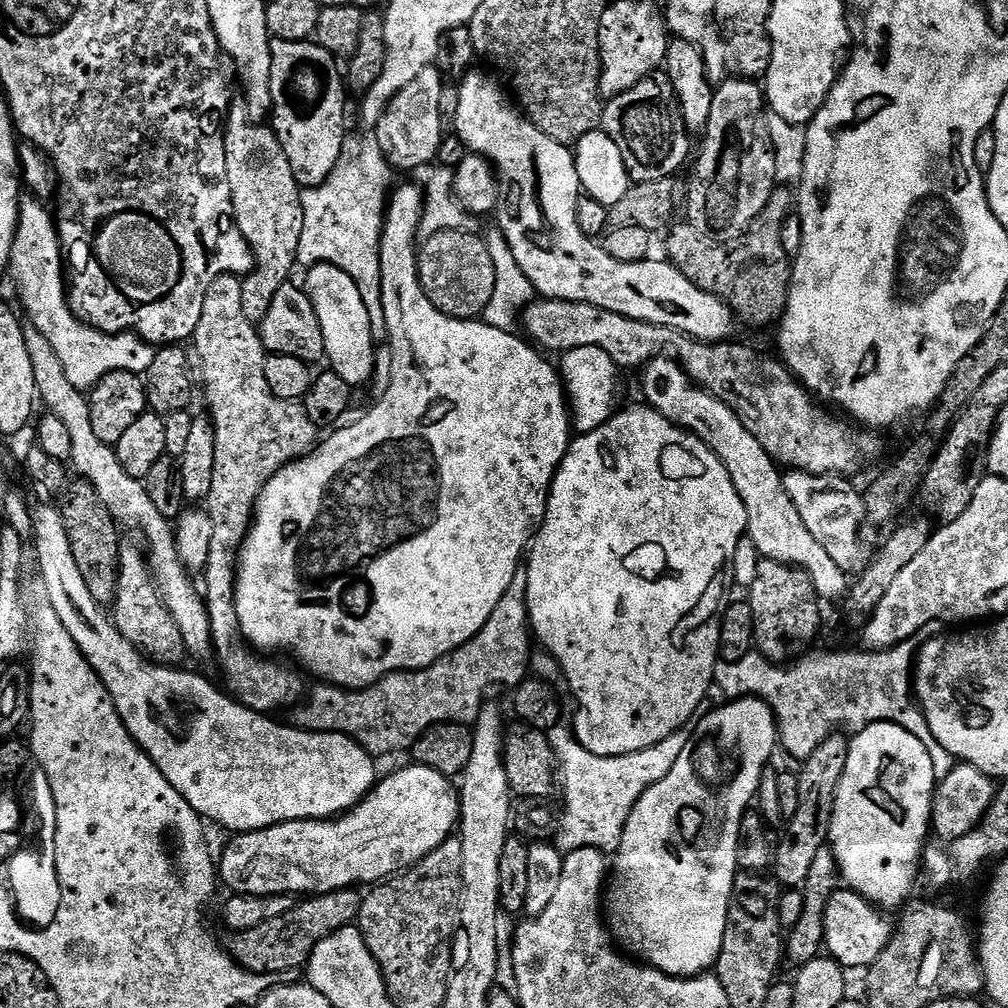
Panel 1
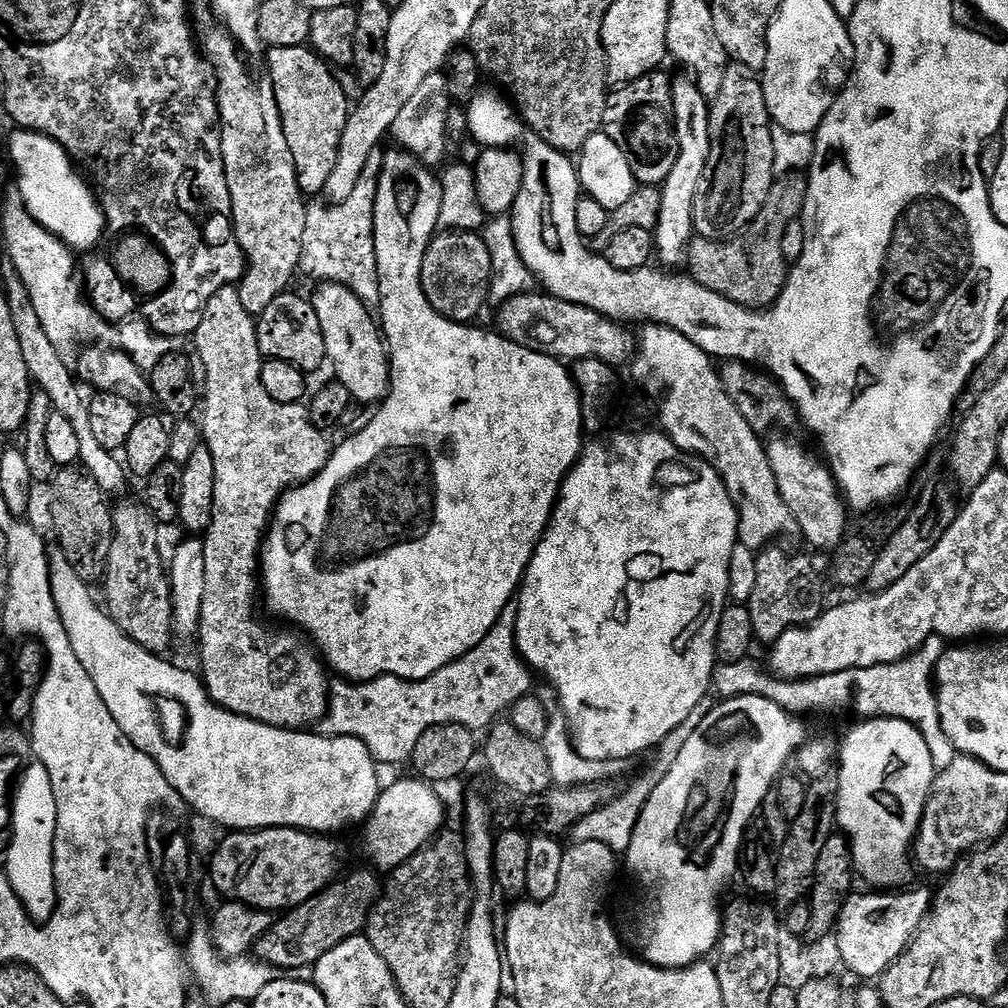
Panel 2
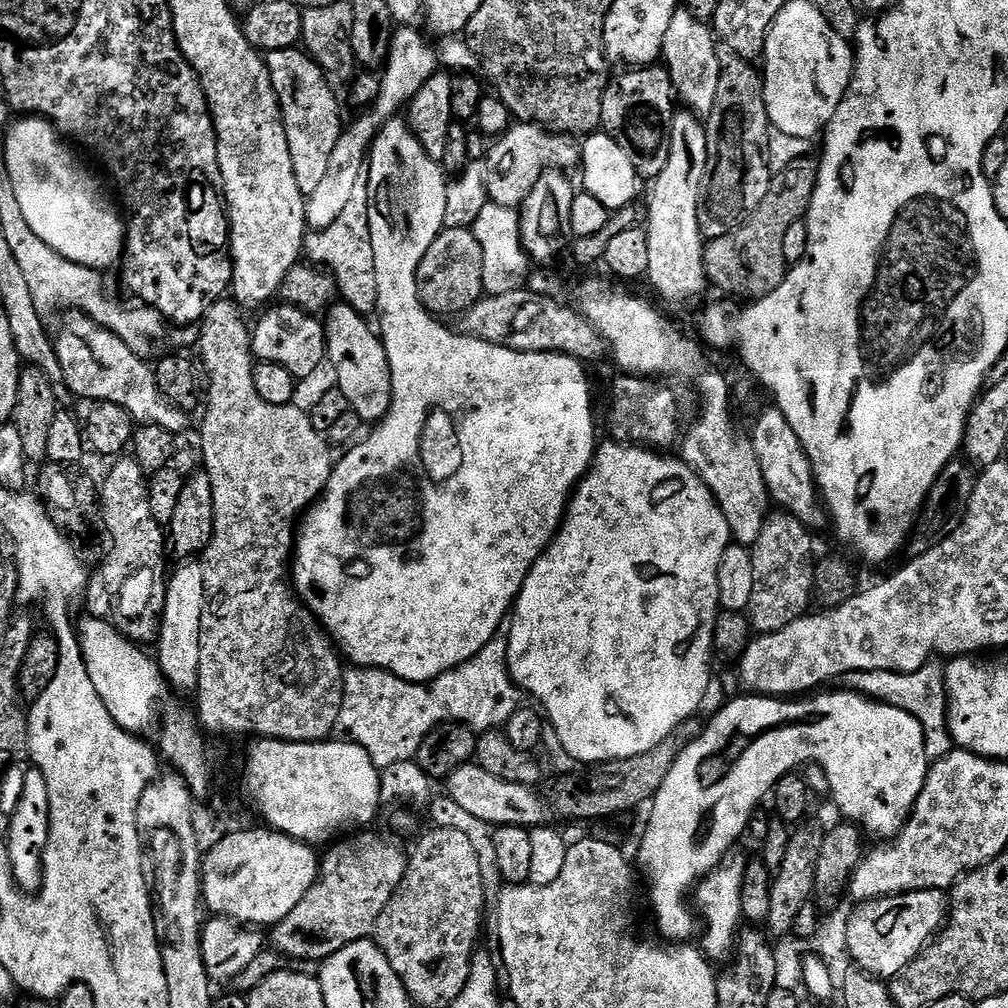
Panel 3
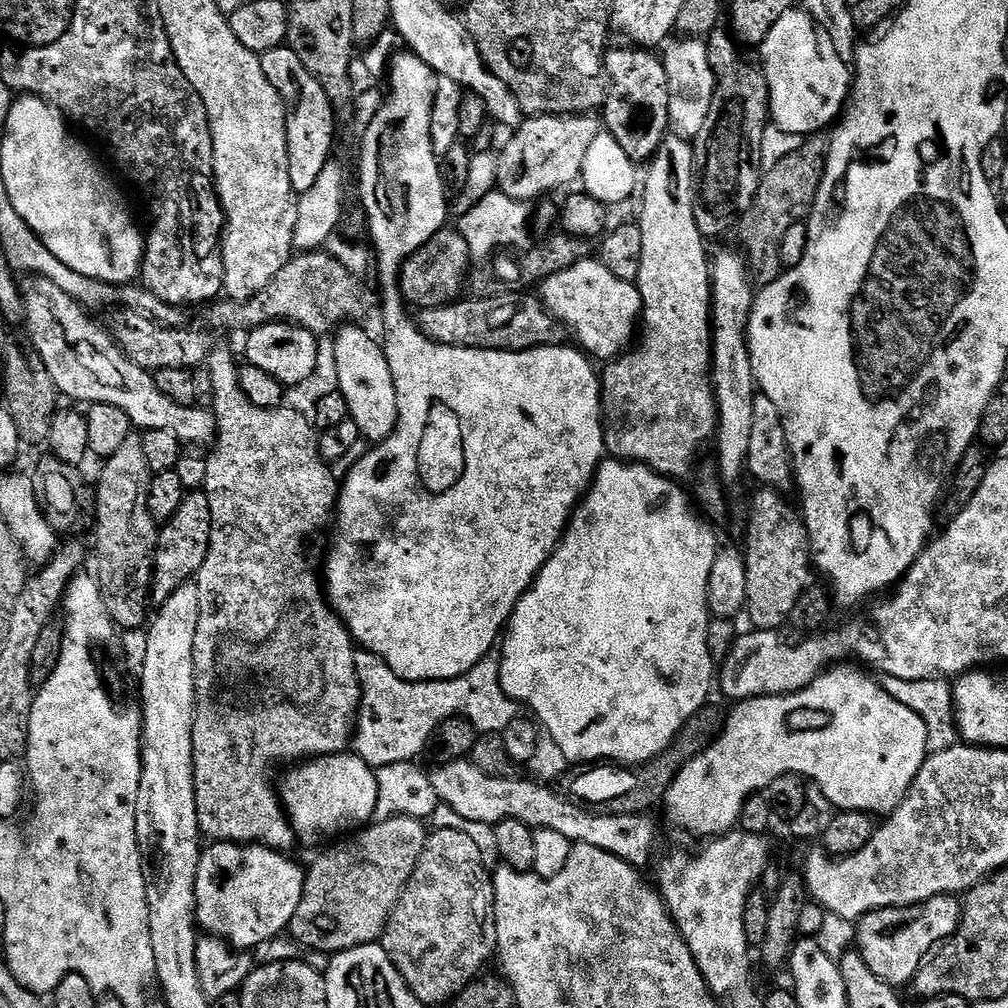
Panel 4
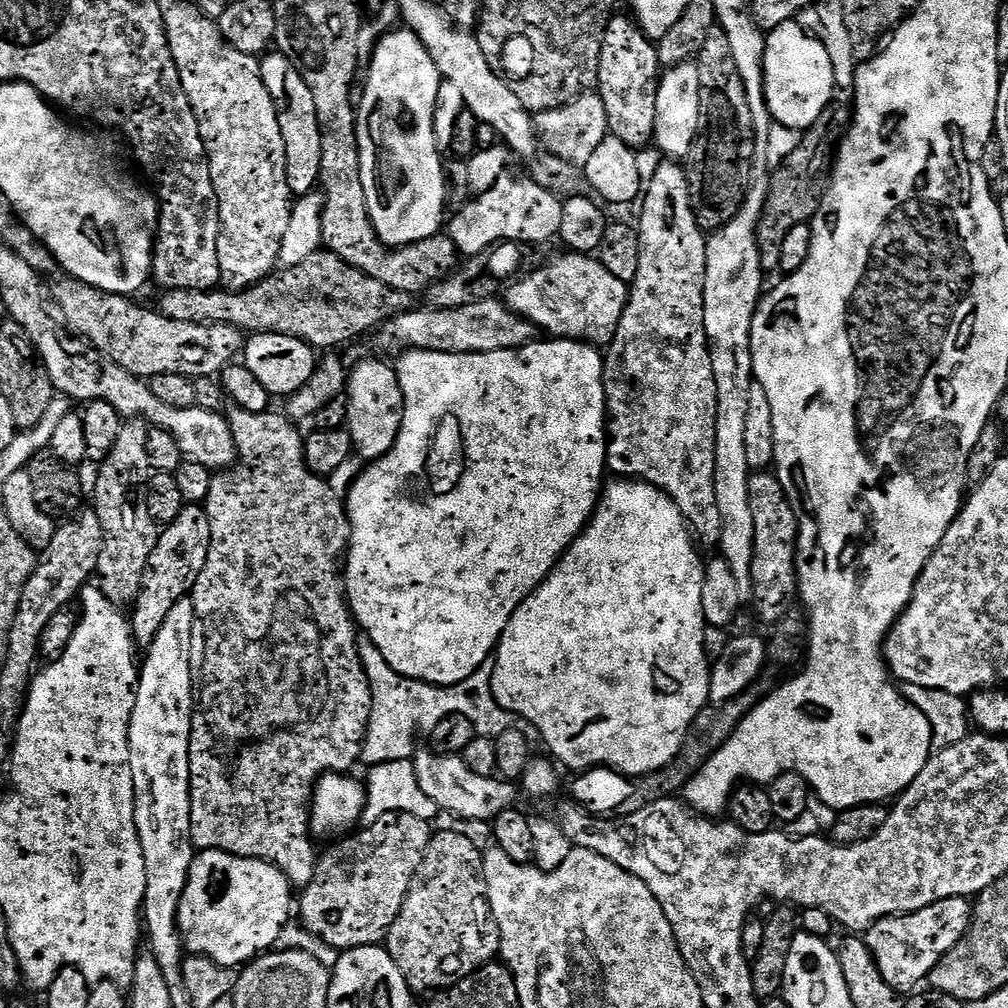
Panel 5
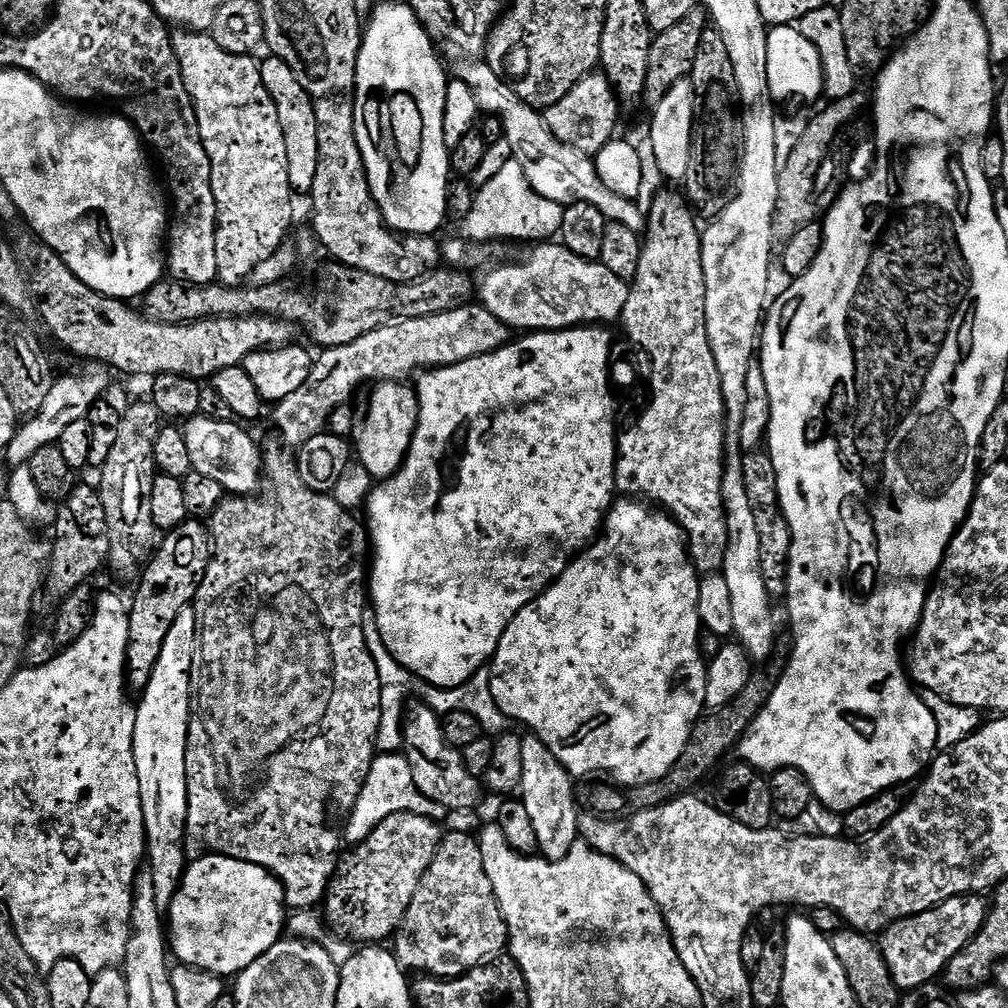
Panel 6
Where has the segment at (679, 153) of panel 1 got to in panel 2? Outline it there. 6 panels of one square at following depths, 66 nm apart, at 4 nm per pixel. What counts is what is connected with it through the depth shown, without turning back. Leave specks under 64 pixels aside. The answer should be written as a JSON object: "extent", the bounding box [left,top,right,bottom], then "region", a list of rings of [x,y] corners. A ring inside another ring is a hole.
{"extent":[602,70,678,185],"region":[[[657,70],[609,91],[602,109],[602,130],[626,154],[637,185],[663,185],[678,154],[670,76]]]}

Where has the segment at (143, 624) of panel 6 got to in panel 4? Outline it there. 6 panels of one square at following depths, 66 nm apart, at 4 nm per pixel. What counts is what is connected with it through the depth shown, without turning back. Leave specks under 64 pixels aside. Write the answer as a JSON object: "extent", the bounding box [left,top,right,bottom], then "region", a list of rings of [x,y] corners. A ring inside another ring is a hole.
{"extent":[152,490,212,602],"region":[[[203,490],[189,491],[182,498],[182,506],[178,506],[178,514],[174,514],[174,518],[170,518],[170,522],[163,525],[158,532],[156,565],[152,568],[153,601],[162,602],[170,598],[174,590],[178,590],[195,577],[202,562],[206,562],[211,533],[212,519],[208,495]]]}

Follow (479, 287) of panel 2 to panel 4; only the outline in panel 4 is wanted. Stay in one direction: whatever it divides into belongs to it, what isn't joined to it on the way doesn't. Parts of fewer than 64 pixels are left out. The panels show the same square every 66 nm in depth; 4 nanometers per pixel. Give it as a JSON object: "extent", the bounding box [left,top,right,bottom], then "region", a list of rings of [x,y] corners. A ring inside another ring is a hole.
{"extent":[400,226,474,310],"region":[[[445,226],[405,260],[404,267],[400,269],[400,294],[416,310],[441,308],[443,304],[453,303],[461,299],[463,292],[460,291],[463,288],[465,291],[469,283],[471,264],[474,264],[474,258],[470,254],[470,246],[466,246],[466,238],[462,238],[455,227]]]}

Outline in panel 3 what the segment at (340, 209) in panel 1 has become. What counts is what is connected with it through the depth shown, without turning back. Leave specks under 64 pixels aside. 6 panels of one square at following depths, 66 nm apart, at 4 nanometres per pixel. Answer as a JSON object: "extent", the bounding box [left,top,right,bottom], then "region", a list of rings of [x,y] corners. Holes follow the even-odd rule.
{"extent":[303,177,377,316],"region":[[[367,177],[356,181],[350,202],[342,214],[326,227],[305,235],[303,255],[314,266],[326,269],[336,282],[339,297],[357,313],[370,316],[377,304],[377,275],[374,273],[373,243],[369,228],[369,186]]]}

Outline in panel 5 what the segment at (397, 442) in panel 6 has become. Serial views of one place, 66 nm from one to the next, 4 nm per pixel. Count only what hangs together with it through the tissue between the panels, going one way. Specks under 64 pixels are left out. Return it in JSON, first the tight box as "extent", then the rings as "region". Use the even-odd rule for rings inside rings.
{"extent":[346,360,404,462],"region":[[[360,360],[356,365],[351,365],[350,371],[346,376],[346,397],[348,396],[348,423],[346,423],[346,429],[352,435],[353,446],[355,448],[355,455],[361,456],[365,462],[371,462],[374,460],[382,459],[389,450],[396,444],[396,439],[400,433],[400,427],[404,421],[404,395],[402,394],[402,386],[398,382],[396,377],[396,369],[391,363],[383,364],[380,360]]]}

